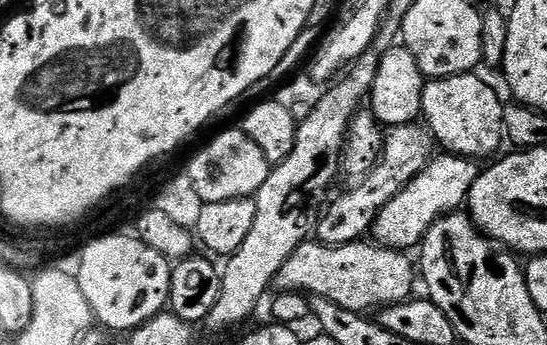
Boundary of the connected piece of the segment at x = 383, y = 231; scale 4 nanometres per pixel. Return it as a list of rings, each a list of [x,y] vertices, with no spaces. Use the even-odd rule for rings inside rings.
[[[444,152],[442,156],[432,156],[431,162],[396,197],[385,203],[373,226],[373,237],[378,244],[387,249],[414,250],[436,220],[458,210],[466,202],[481,172],[480,166],[475,166],[478,164],[470,157],[456,157],[449,152]]]

